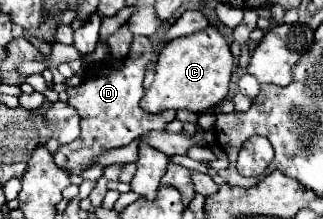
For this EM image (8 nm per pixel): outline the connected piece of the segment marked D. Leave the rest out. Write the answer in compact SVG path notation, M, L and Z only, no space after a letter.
M134 35L128 57L122 59L122 67L116 67L110 61L88 63L84 73L90 75L90 81L82 81L80 85L66 89L68 105L72 105L80 115L80 137L68 145L60 145L60 149L54 153L54 161L60 169L70 175L80 175L90 165L90 161L100 157L104 151L124 147L154 129L160 131L176 117L174 109L150 115L140 107L140 99L144 97L144 73L154 55L156 53L150 39Z

